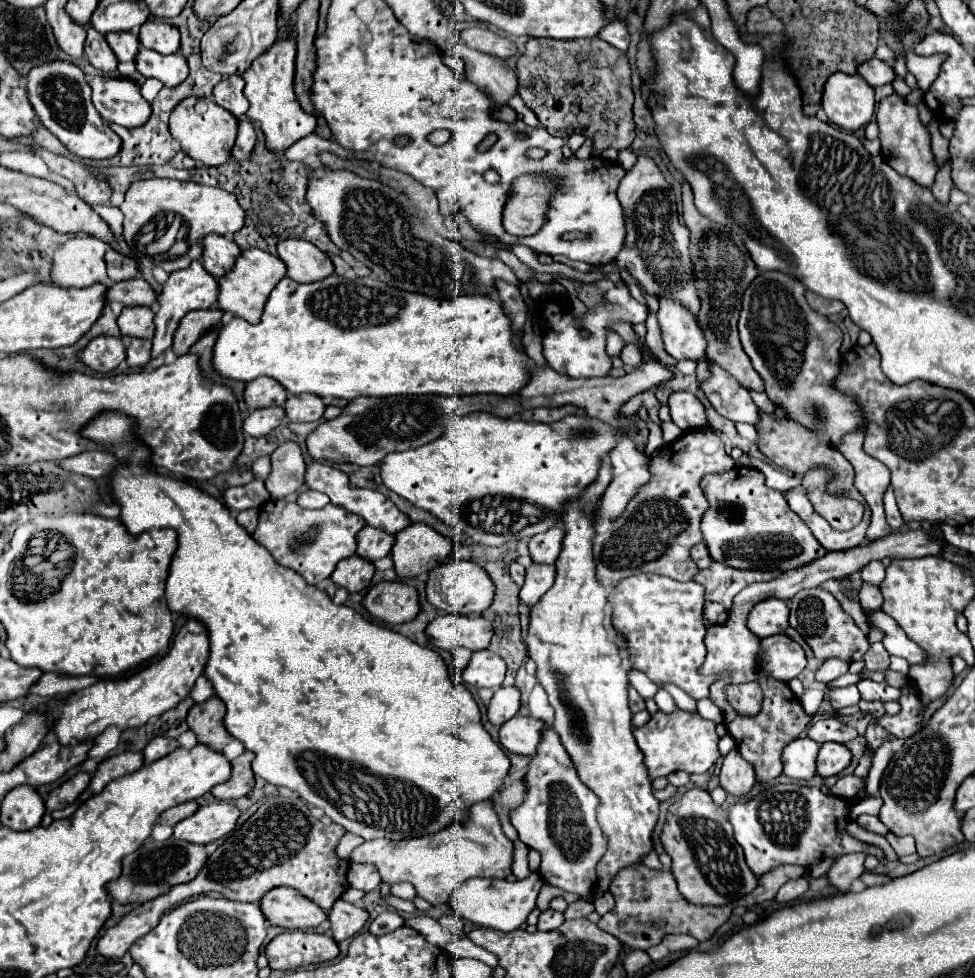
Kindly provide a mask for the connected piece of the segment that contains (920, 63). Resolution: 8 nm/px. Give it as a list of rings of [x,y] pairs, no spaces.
[[[913,50],[907,52],[907,70],[909,70],[911,74],[915,74],[917,86],[919,86],[921,92],[927,92],[929,86],[933,84],[935,76],[939,74],[939,68],[941,68],[941,64],[943,64],[943,58],[947,58],[947,56],[943,56],[943,54],[933,54],[933,56],[925,56],[925,58],[923,58],[923,56],[915,54]]]

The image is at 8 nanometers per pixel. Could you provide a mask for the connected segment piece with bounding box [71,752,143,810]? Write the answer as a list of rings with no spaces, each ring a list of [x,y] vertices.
[[[121,752],[121,754],[115,754],[115,756],[107,758],[107,760],[103,760],[99,764],[97,772],[93,774],[87,792],[83,794],[83,798],[79,798],[75,804],[71,804],[71,808],[75,810],[77,804],[81,800],[85,800],[87,796],[99,794],[111,780],[117,780],[117,778],[127,776],[131,772],[137,772],[141,766],[143,766],[143,752]]]

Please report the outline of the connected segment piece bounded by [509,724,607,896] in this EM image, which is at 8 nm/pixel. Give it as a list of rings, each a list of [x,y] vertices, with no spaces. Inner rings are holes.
[[[543,726],[537,754],[523,780],[527,784],[527,794],[523,802],[509,812],[509,820],[517,828],[521,842],[541,854],[541,878],[563,892],[577,892],[581,896],[589,894],[597,882],[595,866],[607,846],[607,836],[597,822],[599,798],[579,780],[553,726]]]

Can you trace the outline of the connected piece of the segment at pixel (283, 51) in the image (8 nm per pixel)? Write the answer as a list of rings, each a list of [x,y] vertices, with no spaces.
[[[295,38],[277,40],[251,68],[243,74],[245,80],[245,98],[249,100],[247,116],[251,122],[259,122],[265,134],[265,146],[269,152],[277,154],[287,150],[299,138],[315,130],[315,116],[301,110],[295,90],[293,90],[293,72],[295,72]]]

